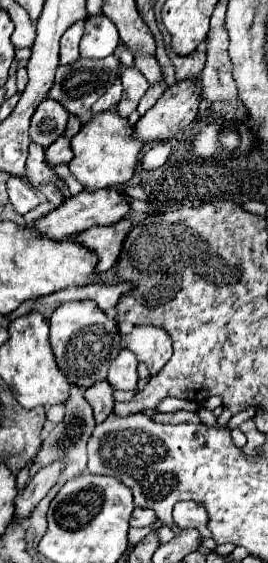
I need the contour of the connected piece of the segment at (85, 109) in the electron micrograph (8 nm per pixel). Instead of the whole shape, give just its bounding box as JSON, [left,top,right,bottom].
[47,55,119,121]

